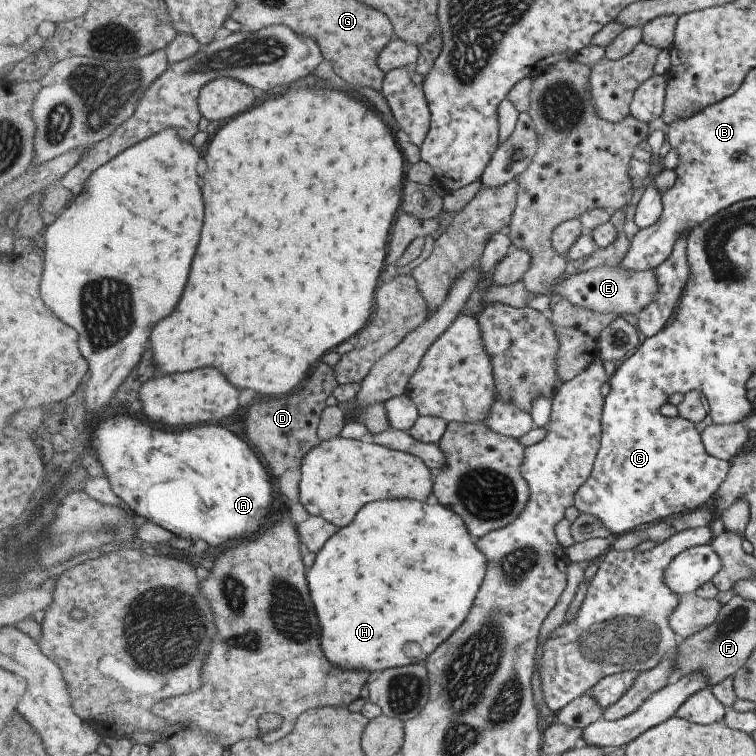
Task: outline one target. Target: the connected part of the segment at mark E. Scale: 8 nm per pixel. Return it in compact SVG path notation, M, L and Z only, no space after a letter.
M603 265L598 269L575 274L562 282L555 283L551 288L547 288L546 292L551 292L551 295L559 294L561 298L568 298L577 306L598 313L613 312L617 317L623 314L639 316L640 312L653 302L659 292L654 270L630 271L623 270L619 265L614 267Z

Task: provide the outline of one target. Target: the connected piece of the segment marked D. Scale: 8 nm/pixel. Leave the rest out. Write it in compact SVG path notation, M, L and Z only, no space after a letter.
M321 362L317 370L295 391L282 397L269 397L254 402L246 416L246 436L266 459L269 458L276 478L287 470L301 470L304 458L317 447L320 436L318 428L323 411L327 408L327 398L333 394L339 382L334 367Z

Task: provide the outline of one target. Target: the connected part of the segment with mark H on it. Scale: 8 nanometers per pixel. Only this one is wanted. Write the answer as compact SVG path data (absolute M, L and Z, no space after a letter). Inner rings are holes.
M385 499L383 502L369 504L369 508L365 508L365 512L358 514L348 527L340 529L337 536L333 535L328 540L324 548L316 554L313 566L307 569L308 585L313 592L313 602L317 606L318 617L321 618L321 630L323 630L321 642L325 656L340 669L349 672L367 671L373 676L377 676L387 669L412 665L415 661L425 662L465 622L465 618L468 618L469 612L476 604L476 598L488 571L487 557L477 548L476 540L469 532L463 517L435 499L431 499L429 502L419 502L417 499ZM411 642L417 644L417 646L413 646L415 652L419 652L417 648L421 648L421 654L416 659L407 654L411 648L409 646Z

